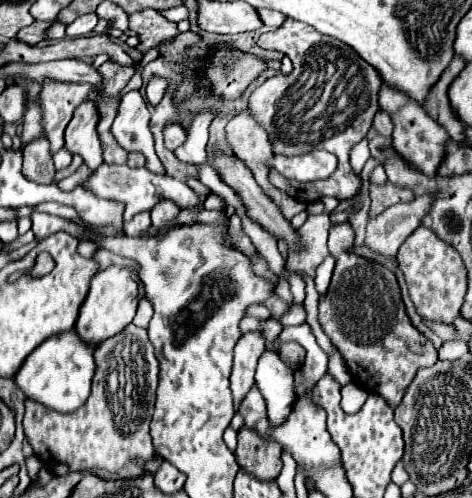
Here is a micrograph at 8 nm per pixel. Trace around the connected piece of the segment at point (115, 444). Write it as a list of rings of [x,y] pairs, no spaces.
[[[129,324],[123,332],[107,338],[95,348],[95,376],[89,400],[71,414],[59,414],[43,408],[33,400],[25,400],[25,438],[33,446],[39,462],[57,476],[67,472],[119,472],[125,464],[141,460],[159,460],[155,454],[149,422],[155,406],[159,362],[147,330]]]

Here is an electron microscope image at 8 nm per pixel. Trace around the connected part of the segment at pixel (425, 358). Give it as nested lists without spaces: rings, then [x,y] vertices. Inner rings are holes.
[[[349,222],[331,224],[329,252],[335,258],[335,272],[327,296],[319,300],[319,322],[341,352],[351,380],[363,390],[381,394],[389,406],[397,406],[415,372],[437,362],[437,350],[409,322],[395,274],[377,262],[347,252],[353,238],[355,232]]]

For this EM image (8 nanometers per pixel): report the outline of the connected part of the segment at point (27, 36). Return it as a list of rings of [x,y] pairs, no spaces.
[[[33,22],[33,24],[27,26],[25,30],[21,30],[21,32],[17,34],[17,38],[23,40],[23,42],[27,42],[27,44],[39,44],[39,42],[43,40],[43,32],[45,32],[47,26],[49,26],[49,24],[37,26],[37,22]]]

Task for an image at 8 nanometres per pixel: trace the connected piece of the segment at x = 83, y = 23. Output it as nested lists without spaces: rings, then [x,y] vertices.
[[[85,14],[85,16],[77,18],[73,24],[67,26],[67,36],[77,38],[77,36],[85,36],[85,34],[89,34],[89,32],[95,28],[97,20],[99,20],[97,14]]]

